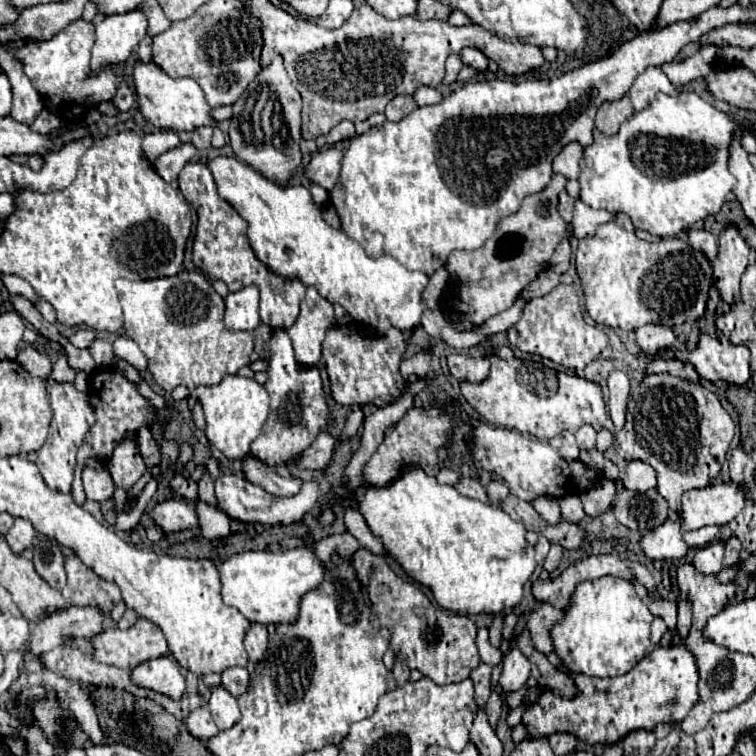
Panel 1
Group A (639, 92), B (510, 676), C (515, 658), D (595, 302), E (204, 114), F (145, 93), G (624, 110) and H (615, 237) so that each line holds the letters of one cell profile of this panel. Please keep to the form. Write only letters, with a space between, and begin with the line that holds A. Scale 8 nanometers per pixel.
A
B C
D H
E F
G

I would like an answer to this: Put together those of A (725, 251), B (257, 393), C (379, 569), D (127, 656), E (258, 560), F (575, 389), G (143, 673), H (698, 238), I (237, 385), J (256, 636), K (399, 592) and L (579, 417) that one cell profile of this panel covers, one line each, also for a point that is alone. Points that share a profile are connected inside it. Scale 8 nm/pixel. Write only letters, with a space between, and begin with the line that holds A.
A
B I
C K
D
E
F L
G
H
J

